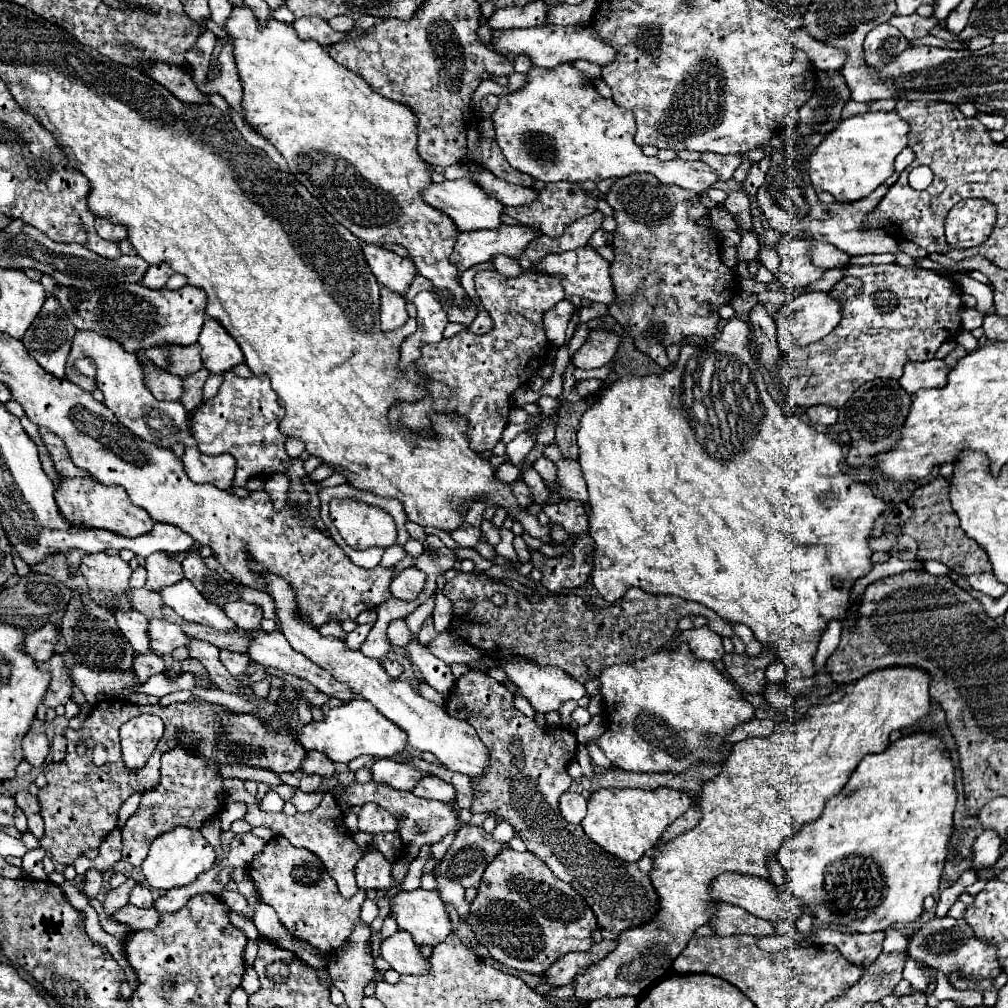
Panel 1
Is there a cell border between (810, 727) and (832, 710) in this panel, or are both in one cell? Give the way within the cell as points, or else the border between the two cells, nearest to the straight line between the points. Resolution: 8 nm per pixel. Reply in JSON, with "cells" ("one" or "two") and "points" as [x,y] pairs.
{"cells":"one","points":[[817,713]]}

